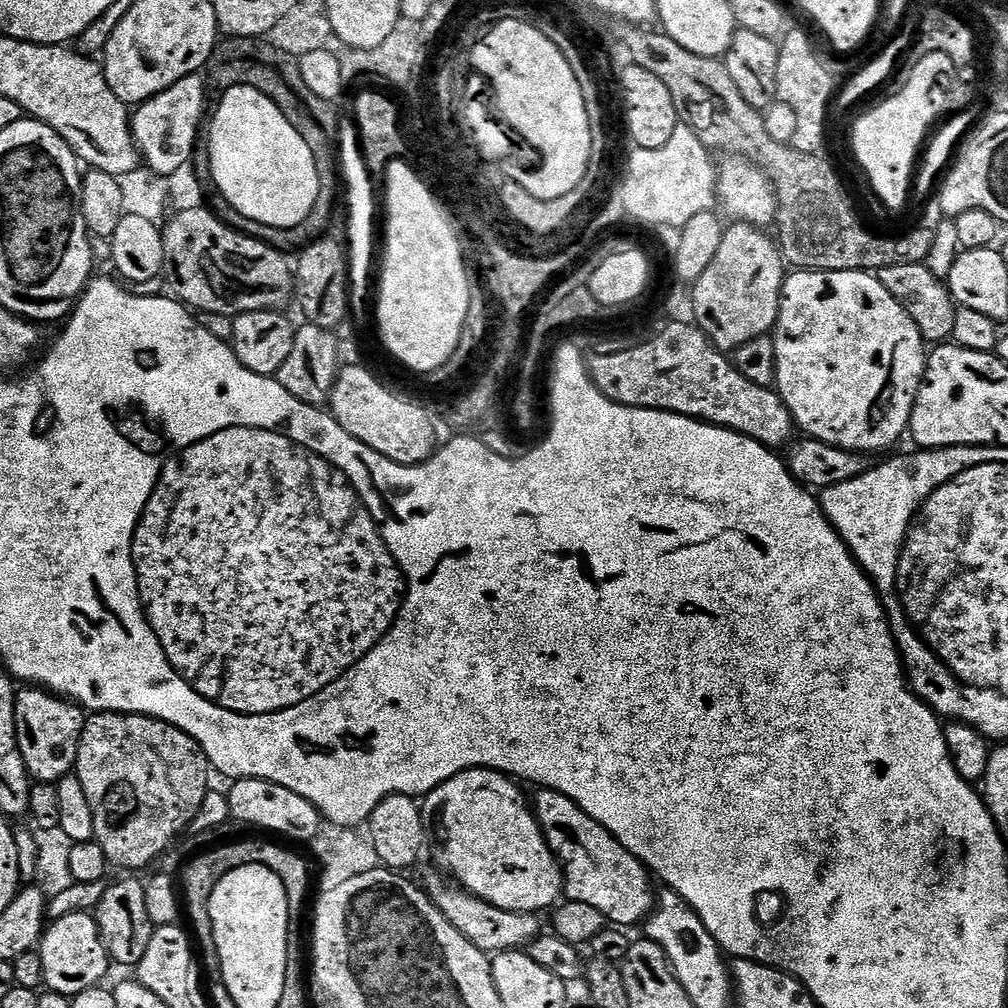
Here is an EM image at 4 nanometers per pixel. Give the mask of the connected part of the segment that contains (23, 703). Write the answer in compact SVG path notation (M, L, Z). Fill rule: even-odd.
M24 686L16 693L16 737L29 777L41 784L56 784L75 769L78 746L86 719L79 704L39 686Z

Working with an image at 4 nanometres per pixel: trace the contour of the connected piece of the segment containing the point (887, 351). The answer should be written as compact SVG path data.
M807 270L785 275L774 339L774 388L805 437L844 448L853 454L873 454L890 447L903 432L905 435L909 431L912 407L924 381L926 342L907 310L890 290L886 290L886 286L882 286L879 275Z

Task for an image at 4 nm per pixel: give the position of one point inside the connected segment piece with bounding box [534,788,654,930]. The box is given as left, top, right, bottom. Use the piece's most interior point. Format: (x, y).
(597, 869)

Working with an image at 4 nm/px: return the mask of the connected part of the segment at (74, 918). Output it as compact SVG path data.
M91 912L66 914L66 918L51 921L38 945L38 951L42 958L47 991L69 998L82 994L82 990L97 987L110 969L108 951L100 937L96 917Z

